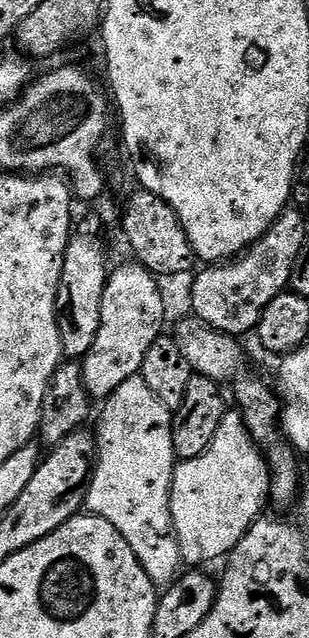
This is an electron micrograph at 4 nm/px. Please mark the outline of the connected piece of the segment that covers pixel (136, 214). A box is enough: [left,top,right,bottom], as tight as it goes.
[124,187,197,279]

